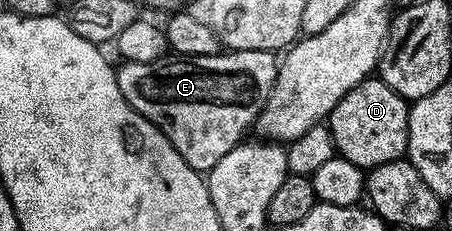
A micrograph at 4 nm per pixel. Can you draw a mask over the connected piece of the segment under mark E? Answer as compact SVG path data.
M226 50L212 56L174 56L148 64L122 62L117 71L124 100L128 100L128 104L132 104L132 108L136 108L136 112L143 114L153 126L160 128L160 132L164 132L172 148L184 156L190 167L208 172L249 135L246 134L249 130L251 133L274 87L278 64L279 59L273 50Z

